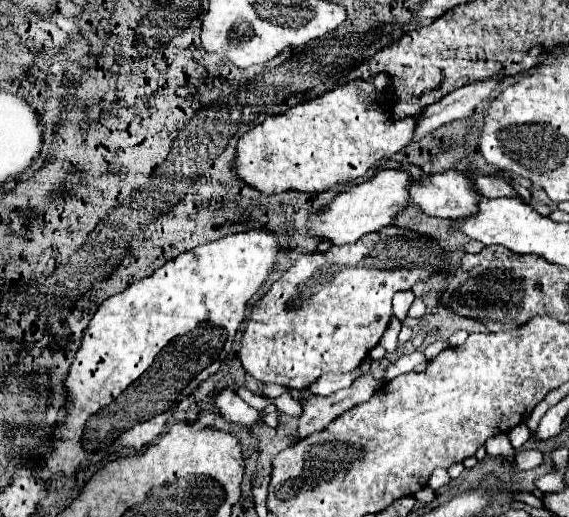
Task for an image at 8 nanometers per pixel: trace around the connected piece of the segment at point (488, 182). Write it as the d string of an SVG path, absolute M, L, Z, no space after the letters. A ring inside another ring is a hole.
M477 176L475 186L487 198L519 198L517 190L503 176Z

